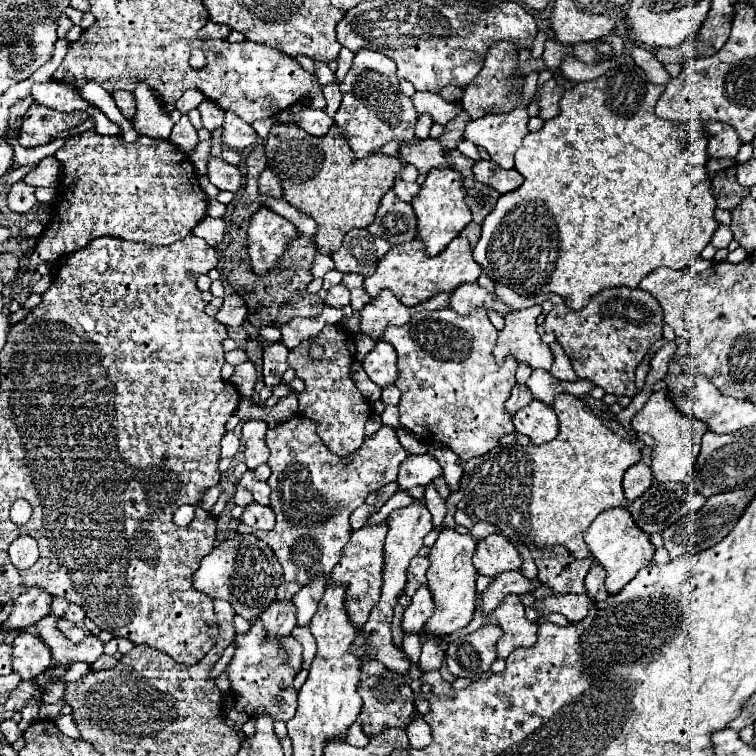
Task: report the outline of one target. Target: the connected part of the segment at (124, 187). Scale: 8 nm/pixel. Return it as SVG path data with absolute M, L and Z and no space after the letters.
M86 131L82 135L68 137L66 145L54 157L62 163L62 179L56 189L56 201L52 203L52 221L30 255L30 273L36 273L40 263L62 259L104 235L154 245L172 245L174 241L188 237L196 223L206 217L208 197L198 185L194 165L190 163L188 155L184 155L170 141L142 135L136 143L120 145L120 137L102 137L94 131Z

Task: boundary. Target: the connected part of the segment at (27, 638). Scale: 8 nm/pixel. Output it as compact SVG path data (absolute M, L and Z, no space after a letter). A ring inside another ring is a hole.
M20 631L12 643L12 669L24 679L34 679L50 667L52 655L46 643L32 631Z

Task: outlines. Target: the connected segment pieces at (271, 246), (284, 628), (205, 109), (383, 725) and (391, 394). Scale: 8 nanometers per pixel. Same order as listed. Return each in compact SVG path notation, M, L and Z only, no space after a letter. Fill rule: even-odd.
M260 209L250 219L248 253L256 275L266 275L284 253L284 247L296 237L298 229L278 213Z
M274 599L270 607L260 615L270 639L278 635L290 635L296 627L296 609L292 607L292 601L280 601Z
M204 99L200 105L198 105L198 111L202 115L202 121L204 121L204 127L214 133L222 127L224 123L224 111L220 107L216 107L216 103L212 103L210 99Z
M386 671L382 677L368 677L360 681L358 693L364 701L362 713L358 717L358 723L362 725L366 735L380 735L380 731L386 731L390 727L406 729L416 719L416 707L414 707L414 691L404 685L404 677L392 671Z
M394 385L382 389L382 403L386 403L386 405L398 405L398 401L400 401L400 391Z

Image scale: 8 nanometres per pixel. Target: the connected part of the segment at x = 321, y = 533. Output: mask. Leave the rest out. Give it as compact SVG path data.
M294 415L276 429L266 431L266 445L270 449L268 467L272 469L268 479L272 487L270 507L276 513L276 527L272 531L258 531L256 537L276 553L286 581L306 585L324 569L322 559L340 561L342 549L352 533L348 521L352 511L372 491L396 479L406 451L398 443L394 429L384 425L378 433L364 439L364 445L350 463L344 463L344 459L332 455L322 439L316 437L316 423L302 415Z

